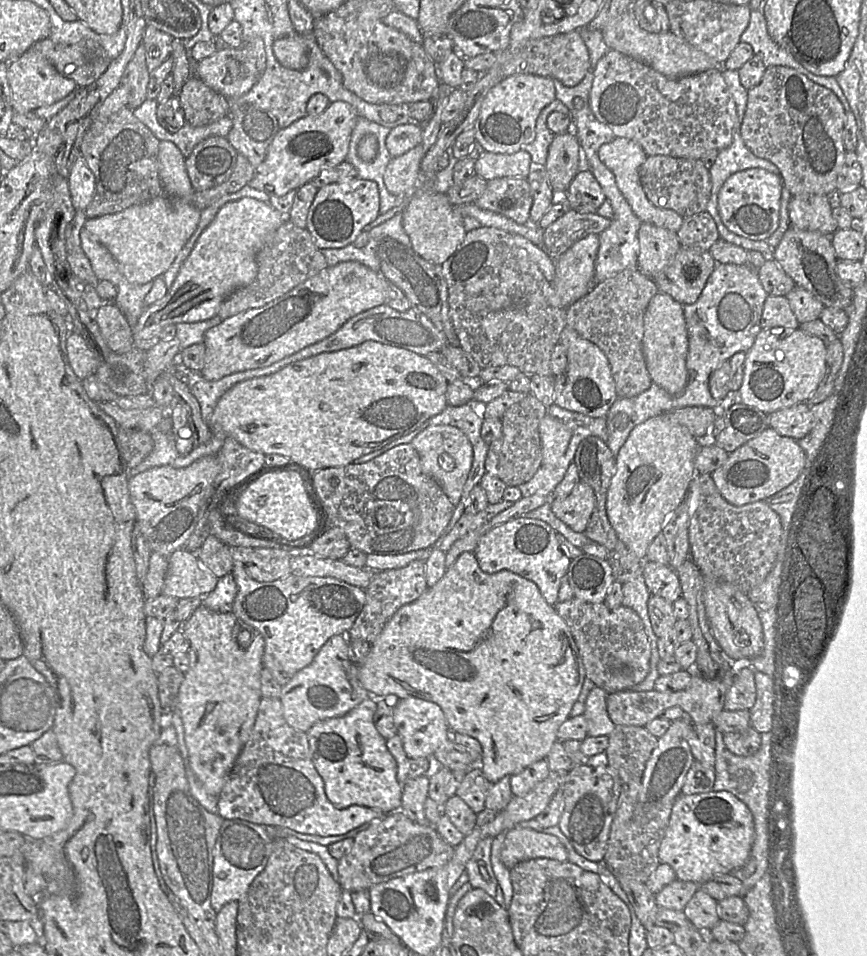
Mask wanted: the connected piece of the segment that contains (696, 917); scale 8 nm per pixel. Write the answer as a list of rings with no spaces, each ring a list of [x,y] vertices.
[[[699,888],[683,909],[688,920],[700,931],[712,931],[720,921],[718,901]]]

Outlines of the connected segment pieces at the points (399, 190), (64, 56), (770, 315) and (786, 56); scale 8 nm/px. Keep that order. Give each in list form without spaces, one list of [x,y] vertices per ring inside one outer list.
[[[419,144],[403,155],[392,157],[383,176],[384,184],[391,194],[406,196],[414,190],[424,154],[423,146]]]
[[[46,37],[35,42],[29,49],[37,49],[61,75],[75,81],[78,87],[97,80],[111,61],[105,49],[95,40],[64,45]]]
[[[768,295],[760,319],[762,329],[796,329],[799,325],[786,296]]]
[[[762,8],[752,11],[749,24],[740,38],[740,43],[751,45],[754,56],[761,58],[767,68],[787,66],[805,74],[806,70],[801,64],[770,37]]]

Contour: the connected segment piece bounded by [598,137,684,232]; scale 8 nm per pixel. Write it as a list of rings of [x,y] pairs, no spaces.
[[[616,137],[613,141],[603,144],[599,148],[598,156],[601,162],[603,162],[607,168],[613,172],[619,190],[642,223],[651,223],[655,226],[674,232],[679,230],[684,217],[680,216],[673,210],[656,207],[646,197],[640,183],[639,168],[644,163],[648,155],[638,143],[627,138]]]

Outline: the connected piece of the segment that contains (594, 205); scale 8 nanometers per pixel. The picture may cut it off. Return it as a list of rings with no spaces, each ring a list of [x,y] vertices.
[[[579,170],[566,190],[570,209],[596,213],[606,200],[604,191],[590,170]]]

